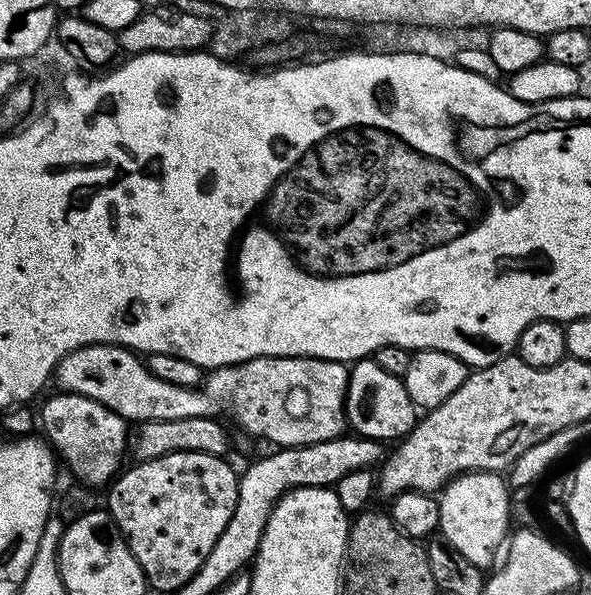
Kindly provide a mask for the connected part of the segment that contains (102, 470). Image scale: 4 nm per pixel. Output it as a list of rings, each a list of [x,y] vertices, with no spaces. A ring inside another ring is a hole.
[[[55,392],[55,395],[43,406],[43,418],[41,414],[41,430],[46,441],[53,447],[54,453],[60,459],[67,461],[67,466],[76,474],[74,476],[80,483],[88,488],[95,486],[106,487],[120,473],[124,465],[123,453],[129,450],[129,422],[115,410],[102,406],[100,399],[85,394],[68,394],[66,392]]]

